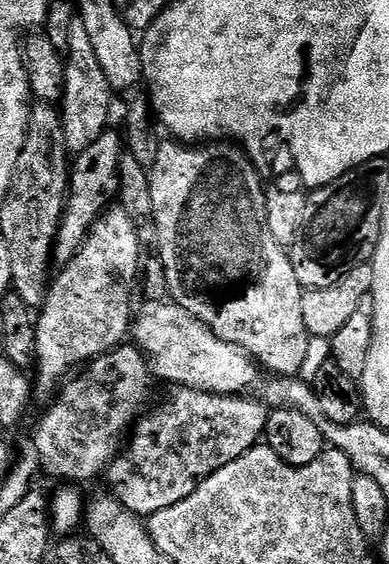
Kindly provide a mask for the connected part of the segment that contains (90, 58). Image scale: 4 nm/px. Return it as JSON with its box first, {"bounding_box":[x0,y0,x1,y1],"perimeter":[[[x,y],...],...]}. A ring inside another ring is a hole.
{"bounding_box":[59,21,114,153],"perimeter":[[[79,21],[73,22],[70,29],[70,41],[64,59],[64,98],[59,108],[60,121],[64,126],[64,146],[69,152],[79,153],[86,150],[103,131],[109,130],[108,106],[112,103],[114,92],[98,65],[98,57],[90,46],[86,29]]]}

